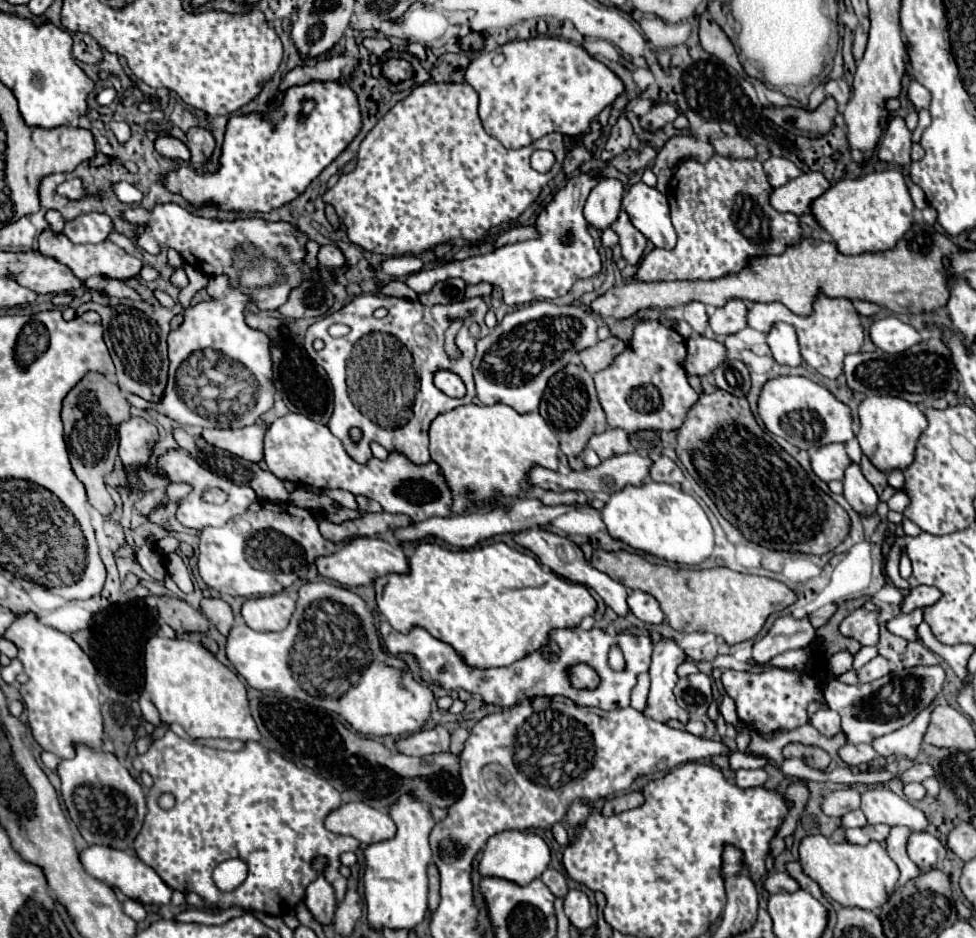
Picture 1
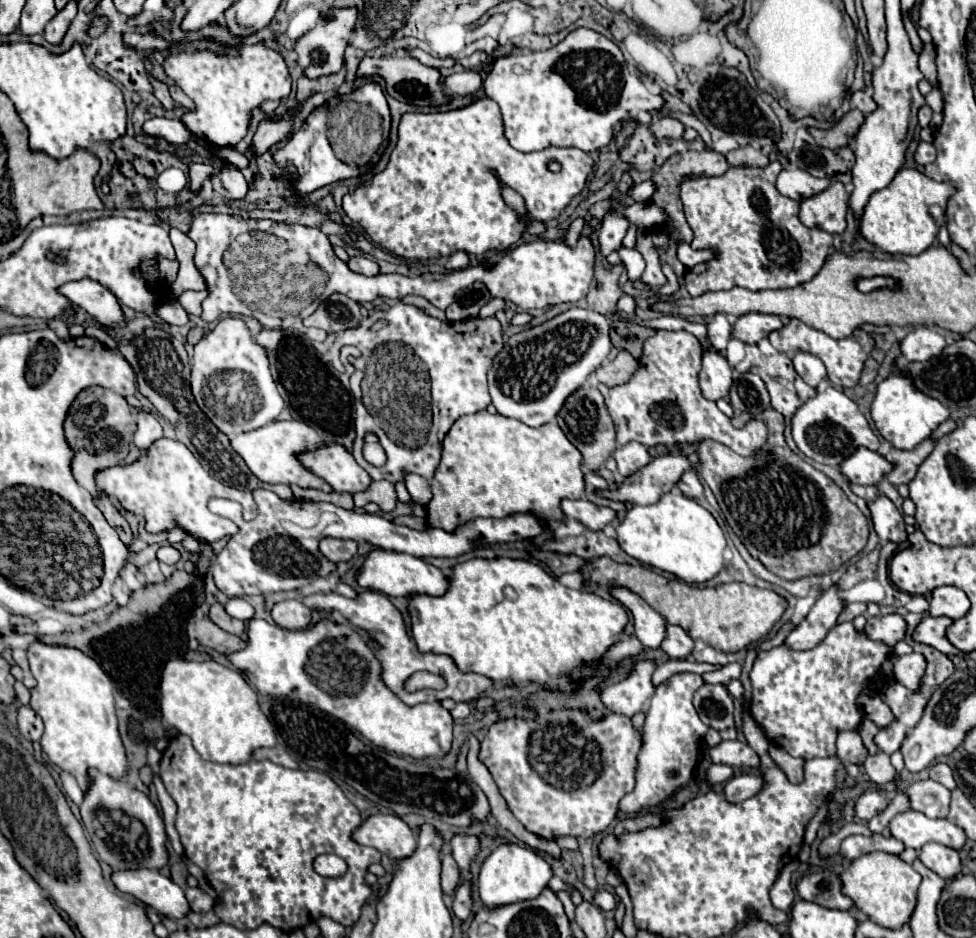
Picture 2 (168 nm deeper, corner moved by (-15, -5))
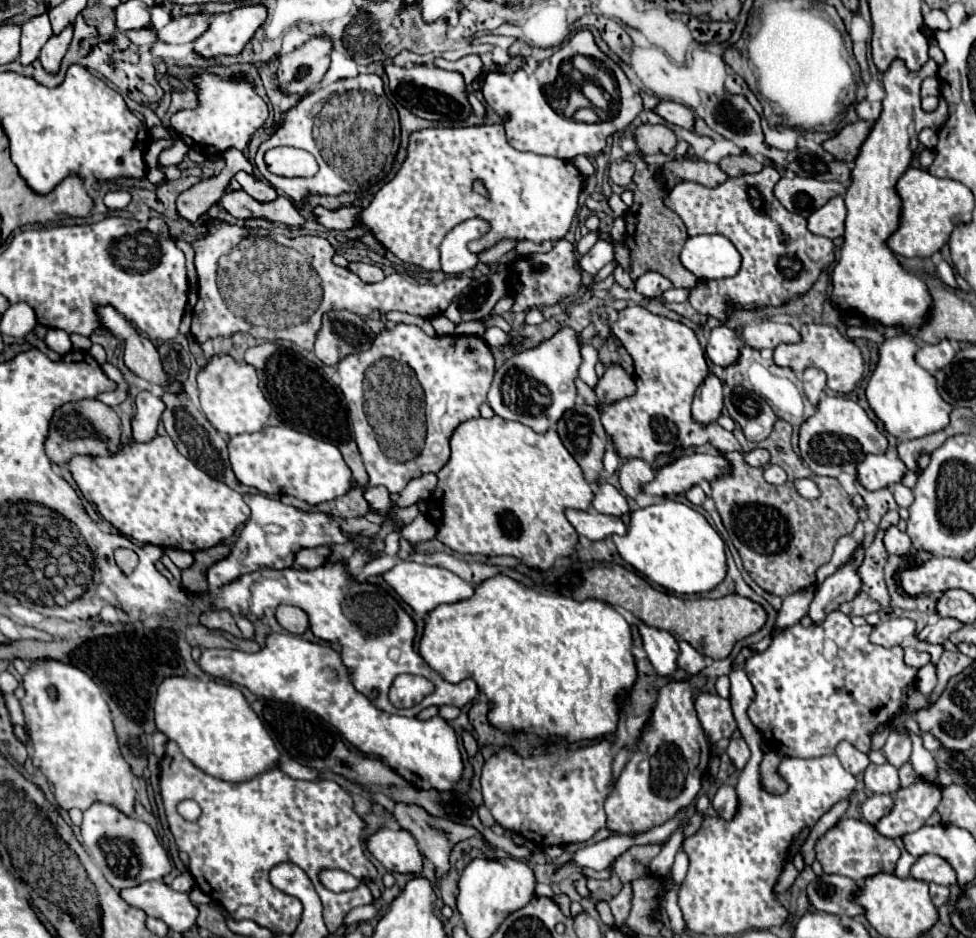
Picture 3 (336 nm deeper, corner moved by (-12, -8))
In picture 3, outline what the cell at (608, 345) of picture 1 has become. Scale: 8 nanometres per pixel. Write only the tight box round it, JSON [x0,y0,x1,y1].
[597,365,635,405]

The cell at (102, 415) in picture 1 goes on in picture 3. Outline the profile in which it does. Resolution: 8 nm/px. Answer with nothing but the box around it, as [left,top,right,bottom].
[45,399,121,463]

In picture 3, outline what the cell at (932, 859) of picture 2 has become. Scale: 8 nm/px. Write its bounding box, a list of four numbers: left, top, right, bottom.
[911,855,957,887]

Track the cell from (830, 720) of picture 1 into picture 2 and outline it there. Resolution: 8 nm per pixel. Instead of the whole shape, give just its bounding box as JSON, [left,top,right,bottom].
[836,730,868,764]

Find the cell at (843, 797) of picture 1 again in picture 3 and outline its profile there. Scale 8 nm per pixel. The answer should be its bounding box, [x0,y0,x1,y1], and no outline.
[861,793,893,825]

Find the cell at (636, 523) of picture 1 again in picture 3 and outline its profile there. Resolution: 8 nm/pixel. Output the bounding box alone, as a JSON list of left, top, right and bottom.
[613,501,727,595]

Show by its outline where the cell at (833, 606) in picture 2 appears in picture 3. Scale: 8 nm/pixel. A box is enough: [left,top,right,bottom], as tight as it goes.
[807,545,865,623]

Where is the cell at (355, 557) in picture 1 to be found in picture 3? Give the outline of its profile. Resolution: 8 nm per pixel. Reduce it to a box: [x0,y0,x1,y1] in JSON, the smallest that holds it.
[385,561,475,615]

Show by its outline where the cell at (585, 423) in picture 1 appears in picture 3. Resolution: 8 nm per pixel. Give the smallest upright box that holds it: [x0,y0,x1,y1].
[557,405,607,483]

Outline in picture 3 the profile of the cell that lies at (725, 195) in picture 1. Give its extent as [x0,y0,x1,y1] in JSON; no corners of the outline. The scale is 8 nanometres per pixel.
[665,167,835,321]

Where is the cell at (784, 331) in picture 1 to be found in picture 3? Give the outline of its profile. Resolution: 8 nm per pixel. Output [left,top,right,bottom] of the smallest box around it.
[803,367,825,405]

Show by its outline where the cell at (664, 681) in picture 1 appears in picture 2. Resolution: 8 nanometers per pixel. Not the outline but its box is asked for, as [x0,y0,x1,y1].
[620,672,708,814]

